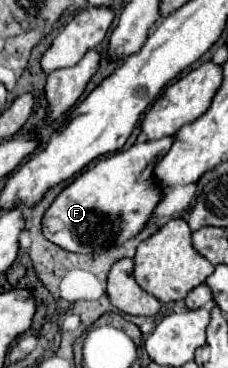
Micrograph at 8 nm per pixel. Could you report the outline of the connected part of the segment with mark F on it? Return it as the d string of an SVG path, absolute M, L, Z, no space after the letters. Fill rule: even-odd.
M174 137L134 143L132 147L100 159L94 167L80 173L54 199L42 219L42 229L48 241L72 253L104 253L110 247L120 247L128 239L146 229L154 209L160 203L162 189L154 175L156 159L166 153Z

